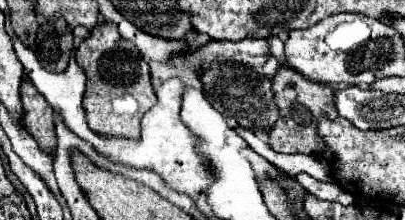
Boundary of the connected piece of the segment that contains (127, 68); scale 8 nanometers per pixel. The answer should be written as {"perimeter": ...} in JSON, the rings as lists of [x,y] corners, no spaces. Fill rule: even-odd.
{"perimeter":[[[113,22],[97,24],[89,38],[83,40],[77,48],[77,62],[87,74],[87,90],[83,96],[83,108],[87,112],[87,124],[99,134],[121,134],[135,138],[139,136],[139,120],[141,116],[157,102],[155,90],[151,86],[151,74],[147,62],[141,58],[137,46],[117,32]],[[121,94],[131,94],[139,102],[139,110],[135,116],[123,114],[117,116],[113,110],[113,98]]]}

